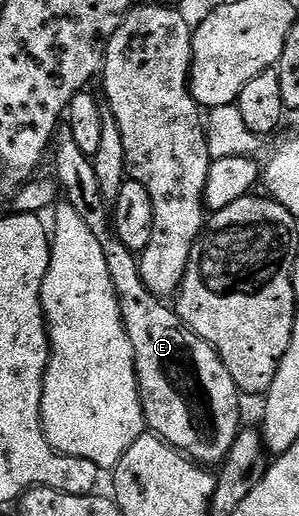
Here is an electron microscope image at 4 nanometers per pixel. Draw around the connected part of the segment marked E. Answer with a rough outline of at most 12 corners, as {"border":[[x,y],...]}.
{"border":[[66,123],[54,176],[94,239],[134,347],[145,426],[219,466],[242,394],[146,287]]}

